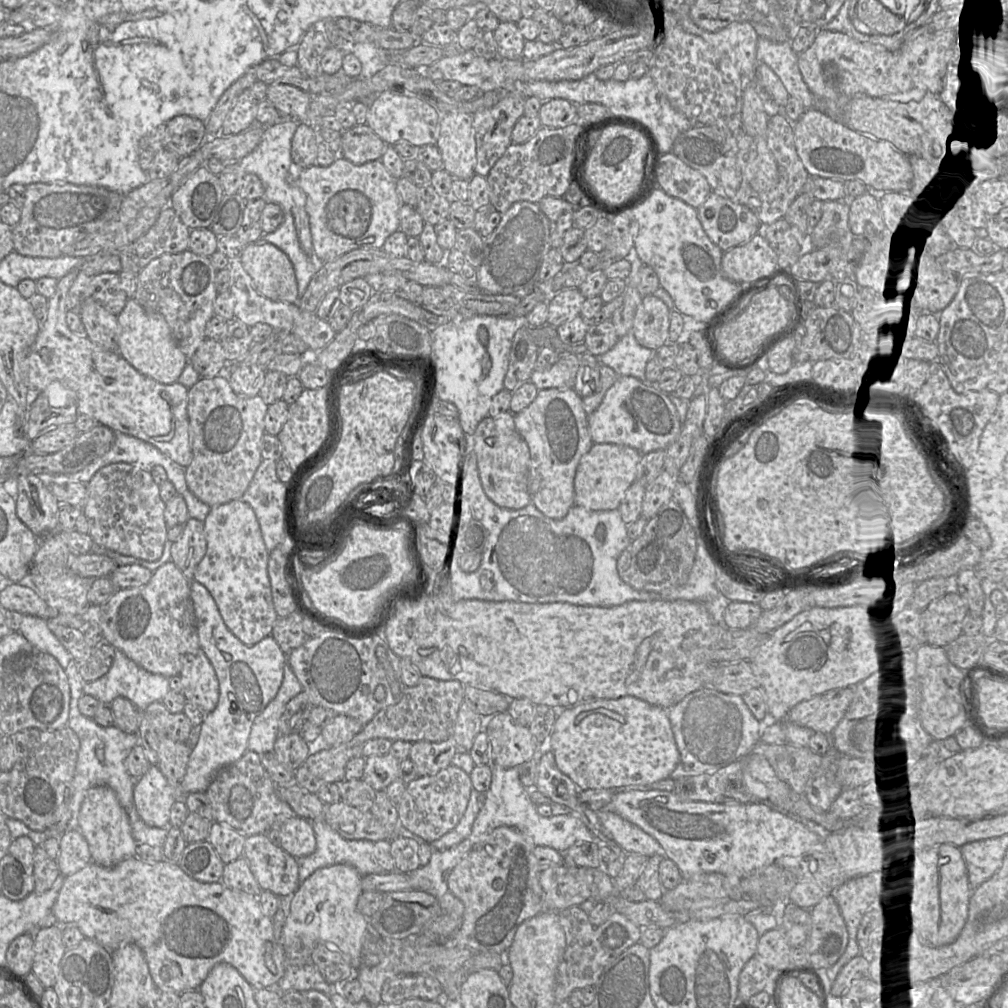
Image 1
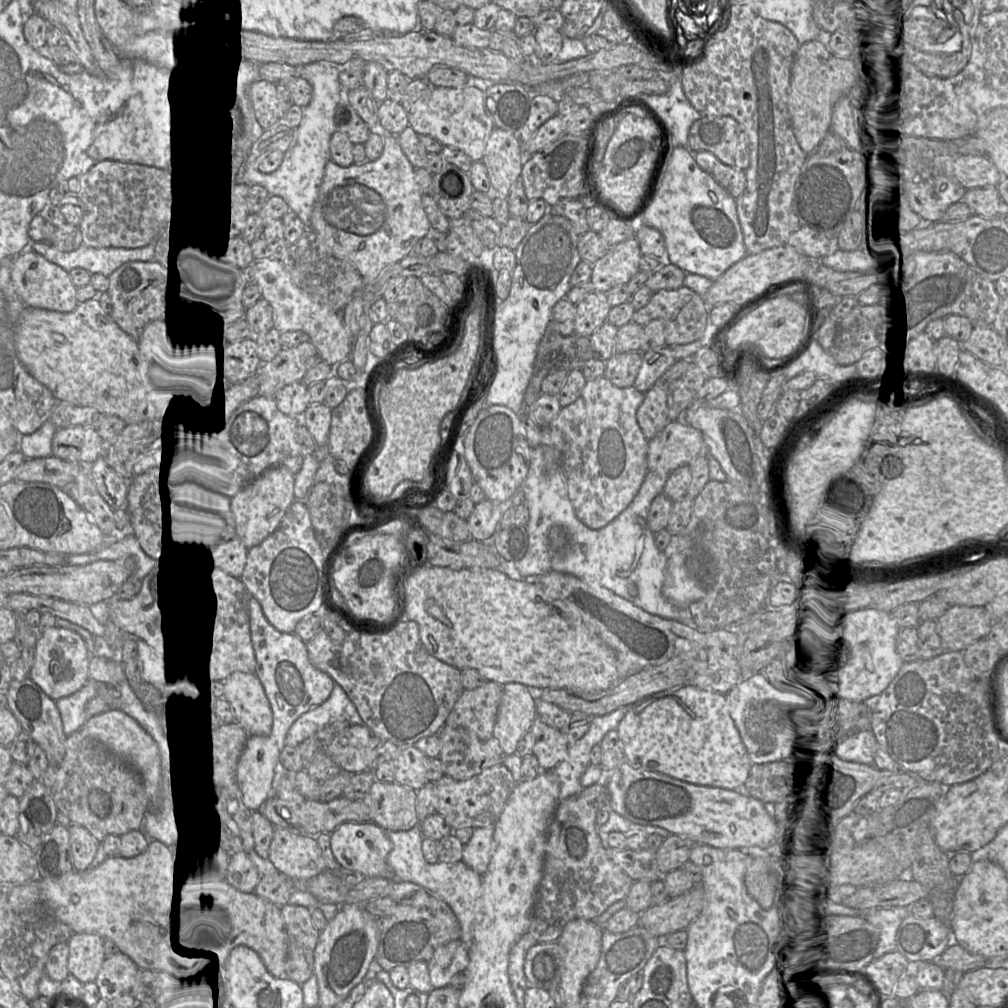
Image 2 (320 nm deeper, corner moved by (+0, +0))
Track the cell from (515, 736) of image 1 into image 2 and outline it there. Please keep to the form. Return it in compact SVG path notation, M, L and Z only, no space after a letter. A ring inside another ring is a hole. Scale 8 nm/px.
M536 718L530 732L535 737L533 755L537 758L542 770L552 771L566 759L570 745L562 731Z

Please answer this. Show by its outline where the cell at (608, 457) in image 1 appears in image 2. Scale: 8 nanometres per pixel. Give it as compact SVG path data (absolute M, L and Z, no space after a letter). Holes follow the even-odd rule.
M671 421L659 434L649 440L648 472L669 475L695 458L706 456L702 433L684 421Z

